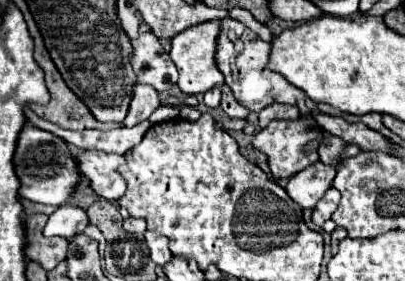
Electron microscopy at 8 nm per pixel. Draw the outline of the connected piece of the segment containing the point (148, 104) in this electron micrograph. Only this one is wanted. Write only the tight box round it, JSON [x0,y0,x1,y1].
[123,85,161,127]

